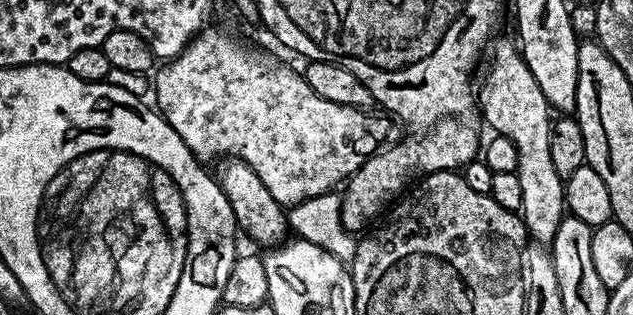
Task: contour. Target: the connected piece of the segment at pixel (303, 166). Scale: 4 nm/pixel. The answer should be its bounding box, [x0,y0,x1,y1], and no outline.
[153,29,399,208]

